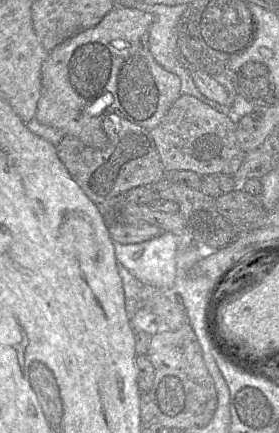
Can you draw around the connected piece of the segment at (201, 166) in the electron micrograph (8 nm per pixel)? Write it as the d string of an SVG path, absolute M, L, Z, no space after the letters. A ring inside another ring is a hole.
M180 95L161 119L160 123L150 130L150 134L155 142L166 173L176 170L189 170L200 176L215 173L233 176L240 168L246 155L237 140L236 129L237 125L229 115L216 111L191 95Z

